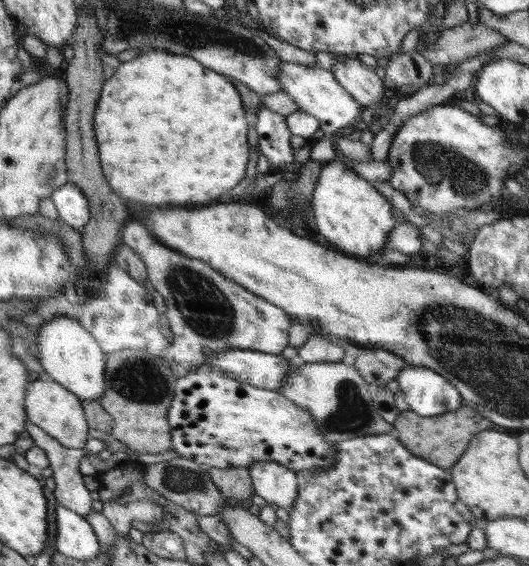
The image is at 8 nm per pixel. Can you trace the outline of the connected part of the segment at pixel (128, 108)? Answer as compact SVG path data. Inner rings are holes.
M168 51L139 54L139 57L135 57L127 63L121 63L117 73L105 83L99 107L95 111L95 135L97 135L97 145L101 149L99 157L101 157L101 165L103 165L103 173L107 177L107 183L113 187L113 191L121 199L131 199L141 205L165 207L165 205L185 205L185 203L211 204L213 201L217 201L217 197L221 197L225 191L235 187L241 179L245 179L245 171L247 171L247 163L249 163L249 141L247 141L249 127L247 127L245 115L240 94L232 85L231 79L204 67L195 59L185 57L185 55L175 55L175 53Z

